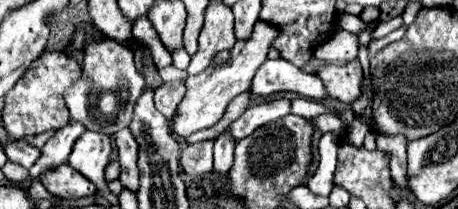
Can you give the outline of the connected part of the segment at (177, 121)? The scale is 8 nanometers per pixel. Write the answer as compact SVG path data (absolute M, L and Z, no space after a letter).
M258 21L248 41L236 41L236 45L230 49L230 59L224 65L210 65L204 73L188 77L186 95L180 101L176 115L172 119L172 133L178 137L188 137L194 131L216 125L222 119L228 103L236 95L250 89L252 77L258 71L258 67L266 61L266 55L272 47L274 37L276 37L276 29L272 29L272 25L262 25L262 21Z

